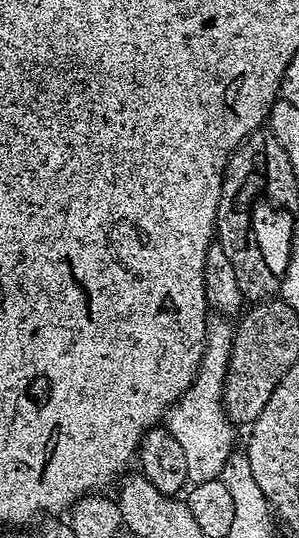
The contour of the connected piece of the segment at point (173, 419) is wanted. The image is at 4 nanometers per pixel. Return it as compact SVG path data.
M216 317L209 322L208 346L204 348L198 373L190 389L186 389L186 393L168 410L166 416L166 428L182 445L187 462L188 483L192 485L219 479L226 459L237 446L237 428L224 412L223 400L224 382L228 376L228 362L232 353L233 330L233 324L227 318Z

